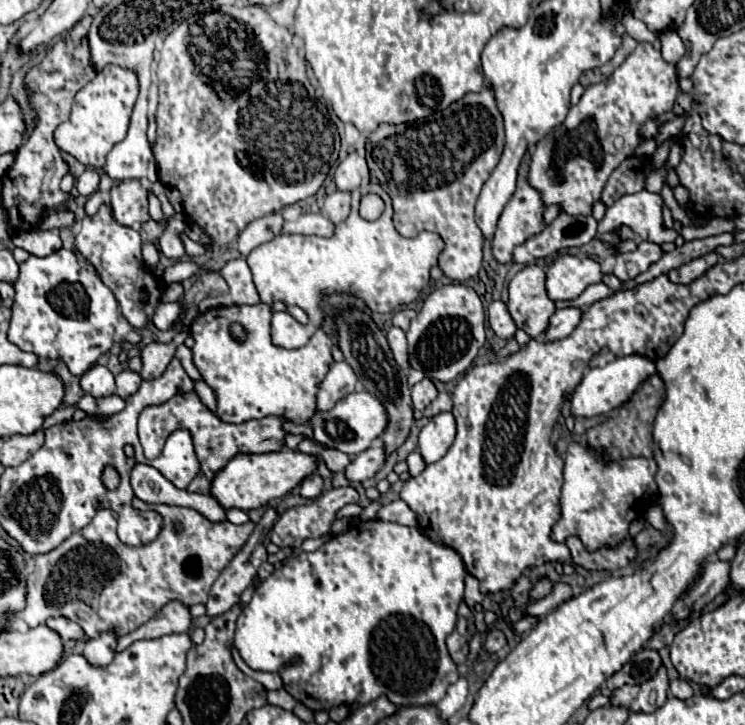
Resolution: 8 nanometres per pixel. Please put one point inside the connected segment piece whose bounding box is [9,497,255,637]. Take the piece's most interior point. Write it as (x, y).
(92, 579)

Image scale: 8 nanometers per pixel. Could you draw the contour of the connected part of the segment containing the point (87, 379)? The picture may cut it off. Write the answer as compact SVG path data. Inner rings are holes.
M93 365L81 379L81 387L87 395L109 397L115 393L115 377L103 365Z

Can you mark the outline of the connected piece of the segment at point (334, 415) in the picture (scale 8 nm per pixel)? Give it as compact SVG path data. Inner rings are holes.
M363 391L363 393L351 393L349 397L343 397L333 411L325 411L325 413L315 413L311 419L311 427L313 427L313 435L319 443L335 447L347 455L357 455L361 451L365 451L373 439L377 439L385 427L387 427L387 411L383 407L383 403L379 399L375 399L371 393Z

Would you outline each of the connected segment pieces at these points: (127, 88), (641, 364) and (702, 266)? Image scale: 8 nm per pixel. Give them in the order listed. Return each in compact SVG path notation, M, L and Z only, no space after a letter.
M105 65L103 71L99 71L97 77L75 95L71 117L55 129L57 147L71 153L87 167L103 167L111 147L123 141L127 135L131 111L137 99L137 89L139 83L133 71L121 69L117 65Z
M627 355L627 357L619 357L615 361L611 361L605 367L595 367L589 369L583 375L583 381L579 383L579 387L575 389L573 397L571 397L571 413L577 417L597 417L597 415L605 415L613 409L617 409L621 403L625 403L635 389L641 385L641 381L645 381L647 377L651 377L655 373L655 363L643 355Z
M707 253L705 257L699 257L699 259L693 259L685 265L681 265L679 269L673 269L667 273L667 277L673 281L673 283L691 283L695 281L697 277L701 277L709 267L713 267L717 263L717 253Z

